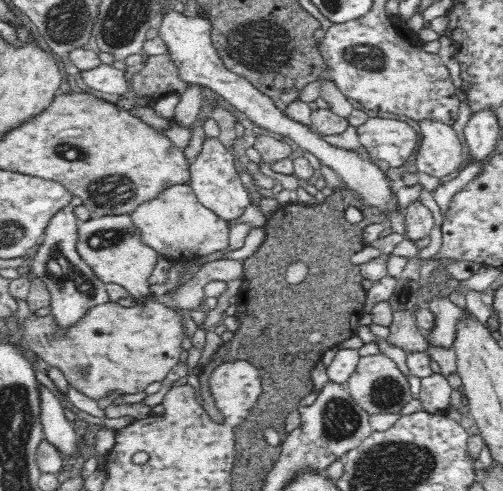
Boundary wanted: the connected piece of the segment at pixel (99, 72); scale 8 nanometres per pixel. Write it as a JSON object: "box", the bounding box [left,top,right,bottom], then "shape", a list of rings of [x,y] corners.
{"box":[81,63,130,98],"shape":[[[103,63],[93,69],[82,71],[81,75],[83,81],[91,89],[101,91],[101,93],[106,93],[106,95],[119,95],[122,98],[122,95],[130,87],[123,73],[122,66],[105,65]]]}

